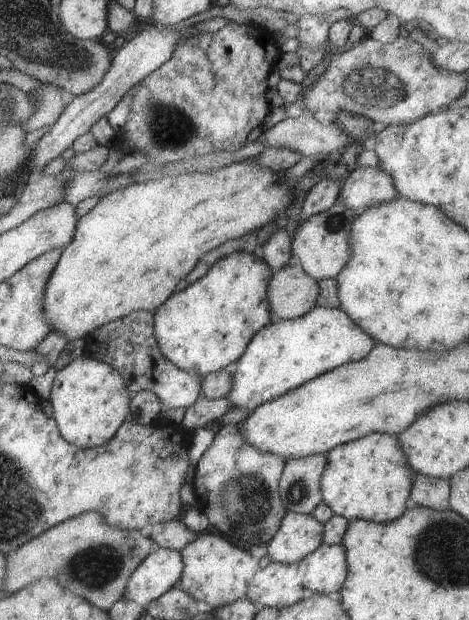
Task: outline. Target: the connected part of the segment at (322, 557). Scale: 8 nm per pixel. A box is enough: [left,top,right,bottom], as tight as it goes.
[297,543,348,596]

